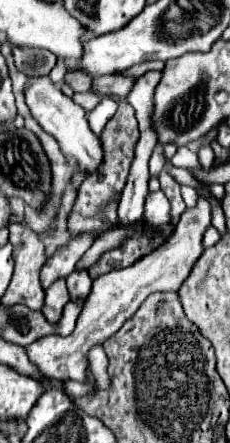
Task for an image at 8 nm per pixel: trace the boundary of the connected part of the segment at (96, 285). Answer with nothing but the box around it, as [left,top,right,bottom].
[26,197,210,381]

